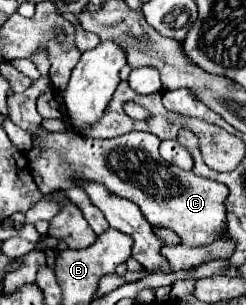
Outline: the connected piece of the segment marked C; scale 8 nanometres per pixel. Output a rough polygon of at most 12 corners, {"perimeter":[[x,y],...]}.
{"perimeter":[[38,126],[42,194],[80,180],[208,246],[226,230],[224,184],[158,154],[160,138],[110,140]]}

